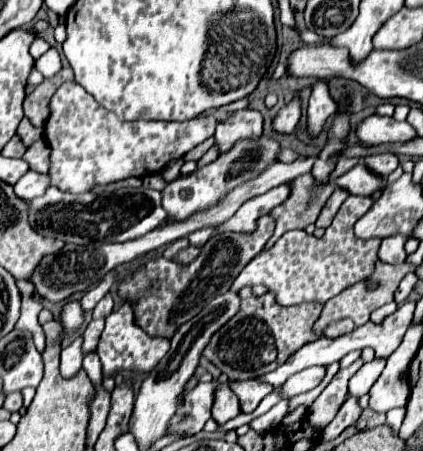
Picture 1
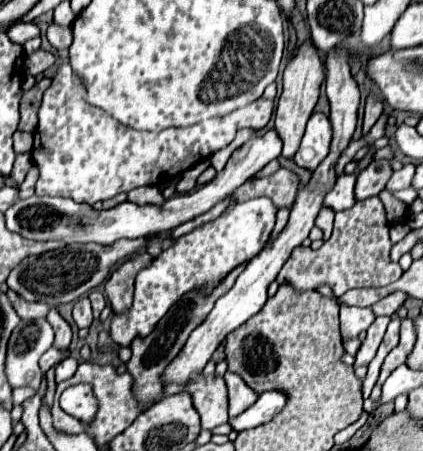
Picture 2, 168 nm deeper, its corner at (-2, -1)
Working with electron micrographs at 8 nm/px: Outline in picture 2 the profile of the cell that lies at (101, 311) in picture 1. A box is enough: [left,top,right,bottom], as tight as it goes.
[90,291,106,319]

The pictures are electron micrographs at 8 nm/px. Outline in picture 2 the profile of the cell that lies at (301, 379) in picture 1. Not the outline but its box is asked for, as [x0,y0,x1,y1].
[228,389,288,431]

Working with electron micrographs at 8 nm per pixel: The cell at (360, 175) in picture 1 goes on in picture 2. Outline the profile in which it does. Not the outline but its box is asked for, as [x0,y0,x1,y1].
[324,173,356,211]

